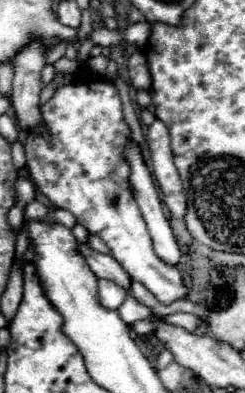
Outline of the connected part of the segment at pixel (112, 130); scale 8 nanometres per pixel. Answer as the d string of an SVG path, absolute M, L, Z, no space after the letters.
M97 78L97 82L71 82L69 86L61 86L59 90L55 90L51 100L41 106L41 124L43 132L33 130L31 134L27 134L25 140L27 170L37 190L43 192L55 208L73 212L77 222L83 224L91 234L101 236L101 240L109 246L111 256L125 268L125 272L133 280L145 284L145 288L149 288L149 292L153 292L159 302L171 304L179 298L185 298L187 288L183 286L179 270L175 266L161 262L155 256L145 220L131 192L129 184L131 172L125 160L125 148L131 140L131 130L123 120L123 106L115 84Z

